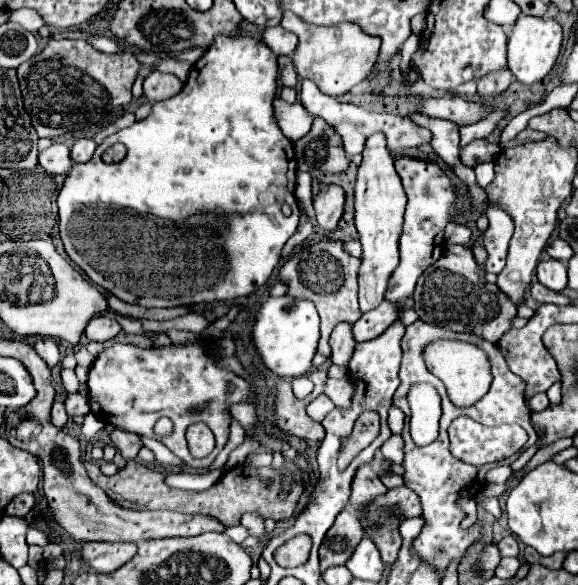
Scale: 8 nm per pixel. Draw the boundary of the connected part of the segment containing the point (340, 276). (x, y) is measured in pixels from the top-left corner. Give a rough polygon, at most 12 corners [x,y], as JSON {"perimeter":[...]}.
{"perimeter":[[315,242],[283,262],[289,296],[321,316],[317,352],[341,320],[359,320],[359,258]]}

